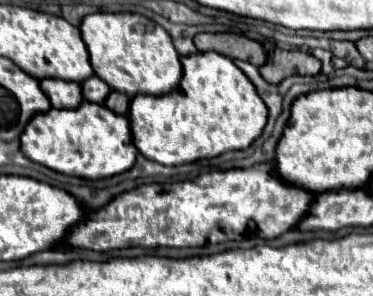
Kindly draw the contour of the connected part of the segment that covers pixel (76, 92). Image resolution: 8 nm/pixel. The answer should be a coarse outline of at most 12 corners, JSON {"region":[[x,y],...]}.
{"region":[[44,78],[40,88],[52,108],[78,108],[78,82]]}

